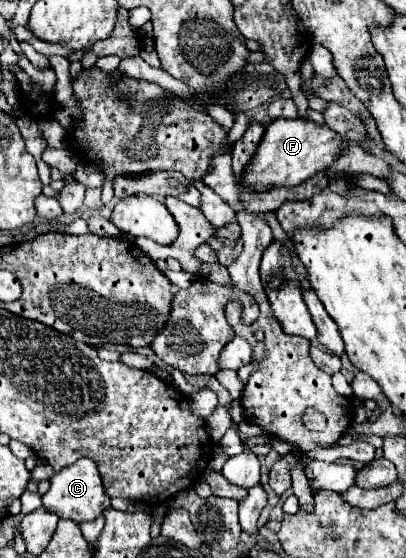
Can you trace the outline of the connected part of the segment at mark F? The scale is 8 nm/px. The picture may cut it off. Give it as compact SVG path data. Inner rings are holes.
M302 118L272 120L266 126L266 132L254 158L250 160L250 164L242 174L242 184L250 192L264 192L274 186L284 186L284 188L298 186L304 180L312 178L314 174L326 170L340 154L342 144L344 140L328 126L320 126L310 120L306 122Z

